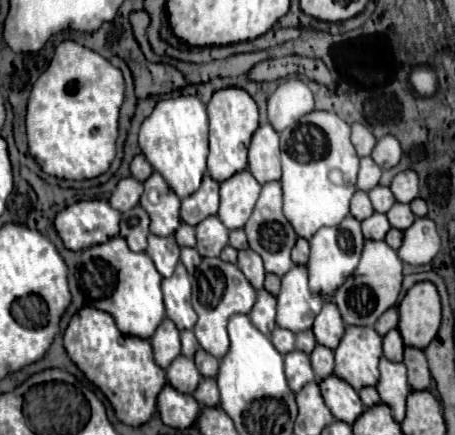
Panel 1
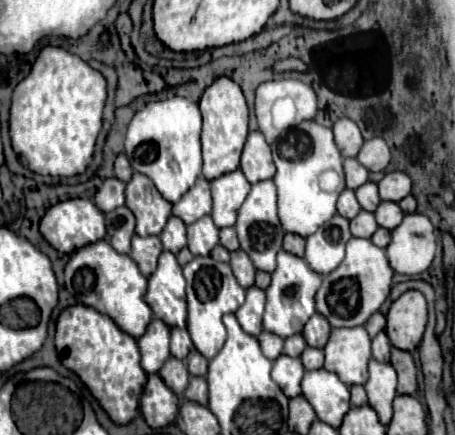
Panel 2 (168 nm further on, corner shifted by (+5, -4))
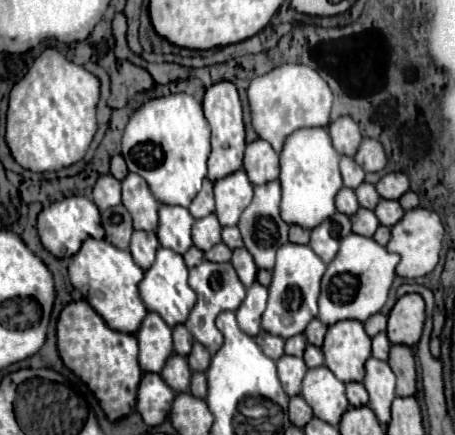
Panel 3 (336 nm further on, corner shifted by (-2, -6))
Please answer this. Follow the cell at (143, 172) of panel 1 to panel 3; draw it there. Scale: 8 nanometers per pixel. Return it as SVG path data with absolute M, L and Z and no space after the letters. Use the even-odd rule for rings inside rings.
M113 156L113 158L111 158L111 174L113 174L117 180L123 180L123 178L129 174L127 164L125 164L125 160L123 160L121 156Z

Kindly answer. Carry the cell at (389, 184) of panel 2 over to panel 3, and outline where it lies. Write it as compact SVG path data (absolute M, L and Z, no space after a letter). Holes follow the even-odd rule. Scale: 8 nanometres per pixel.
M391 172L385 174L375 188L385 200L399 200L409 190L409 178L403 172Z

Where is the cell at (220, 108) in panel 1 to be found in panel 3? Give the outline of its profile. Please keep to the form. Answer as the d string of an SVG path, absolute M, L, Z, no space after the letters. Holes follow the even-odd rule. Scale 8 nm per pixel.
M217 82L205 92L203 100L205 118L211 126L211 154L209 154L209 178L217 182L237 170L243 168L243 152L245 152L245 122L243 122L243 106L237 94L235 84Z

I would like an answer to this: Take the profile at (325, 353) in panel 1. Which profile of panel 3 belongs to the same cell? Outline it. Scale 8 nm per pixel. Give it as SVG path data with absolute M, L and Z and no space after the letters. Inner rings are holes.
M307 346L305 350L305 364L307 368L317 368L317 366L323 366L325 362L325 356L323 356L323 350L317 348L317 346Z

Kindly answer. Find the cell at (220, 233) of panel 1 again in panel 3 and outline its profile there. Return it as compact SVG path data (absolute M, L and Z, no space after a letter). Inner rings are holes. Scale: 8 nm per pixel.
M209 214L207 218L195 220L195 224L193 224L193 246L207 252L219 242L221 242L221 224L219 224L215 214Z

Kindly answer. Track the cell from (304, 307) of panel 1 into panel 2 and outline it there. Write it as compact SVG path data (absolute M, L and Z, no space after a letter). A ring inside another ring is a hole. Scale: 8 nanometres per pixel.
M280 250L276 256L276 270L272 272L272 282L266 288L266 310L262 318L264 330L288 338L292 334L302 332L308 318L316 312L314 308L314 294L322 284L322 276L308 268L308 262L300 256L292 256L290 252Z

